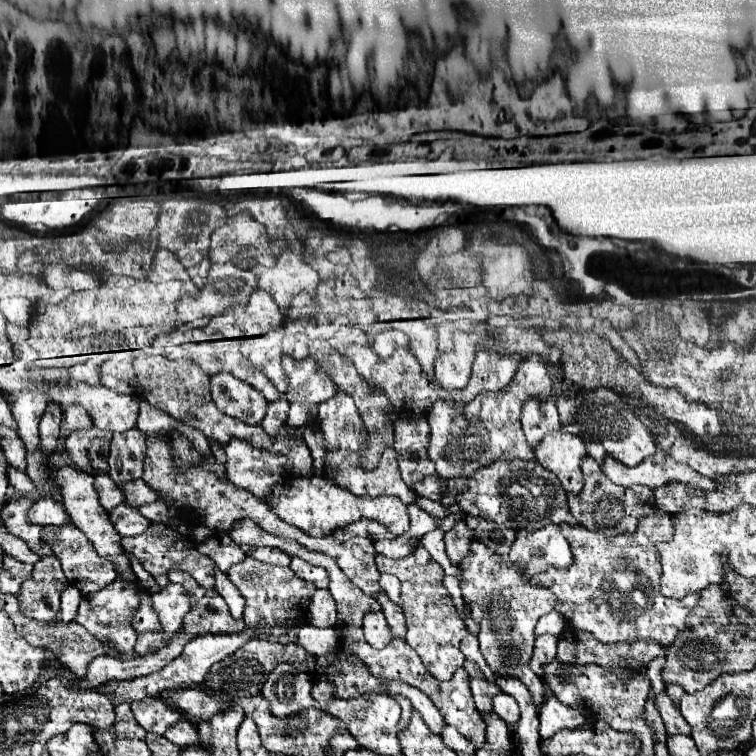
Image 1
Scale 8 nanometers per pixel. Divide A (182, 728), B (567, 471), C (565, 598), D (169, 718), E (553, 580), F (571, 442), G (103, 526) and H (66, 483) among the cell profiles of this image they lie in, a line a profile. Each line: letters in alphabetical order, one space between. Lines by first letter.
A
B F
C E
D
G H

